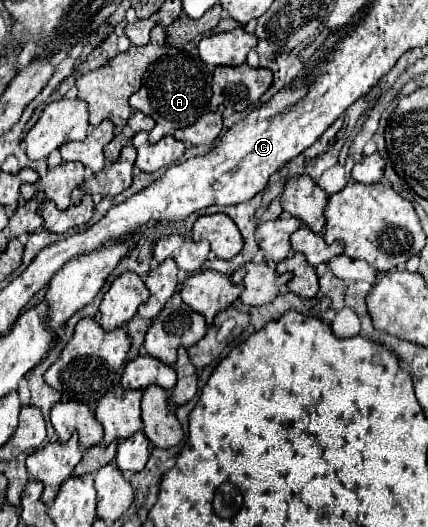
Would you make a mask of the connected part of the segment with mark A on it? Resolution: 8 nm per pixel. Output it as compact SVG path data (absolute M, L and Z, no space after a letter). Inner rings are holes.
M182 45L172 47L170 51L178 51L176 55L164 55L156 59L142 81L138 93L130 97L130 107L134 111L142 111L156 121L156 127L150 133L150 143L158 143L162 137L172 135L176 129L192 125L208 113L210 97L212 97L212 67L208 67L196 51L188 51Z

